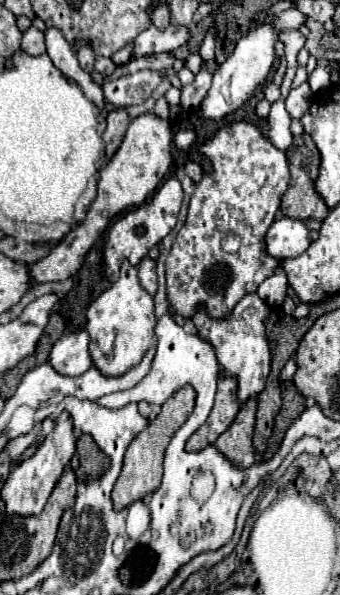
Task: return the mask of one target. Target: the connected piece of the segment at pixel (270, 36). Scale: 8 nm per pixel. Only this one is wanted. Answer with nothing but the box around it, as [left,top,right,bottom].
[200,16,278,120]

